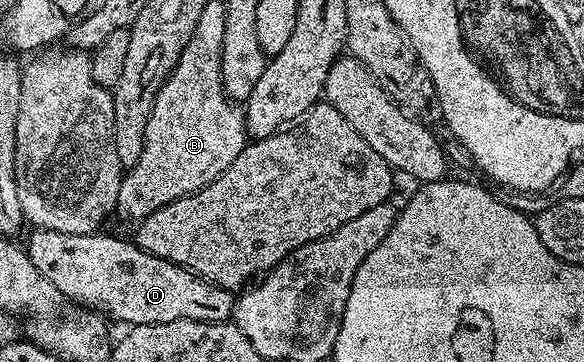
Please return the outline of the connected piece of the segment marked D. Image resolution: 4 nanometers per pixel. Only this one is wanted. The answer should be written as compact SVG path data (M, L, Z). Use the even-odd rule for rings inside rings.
M37 227L29 231L30 238L24 241L24 248L28 259L32 259L36 271L40 271L40 275L44 275L44 279L48 279L48 283L52 283L56 291L69 297L75 305L90 311L101 310L111 322L123 321L123 326L133 327L173 321L229 322L234 316L236 297L231 290L200 276L199 273L194 273L191 269L173 265L171 261L161 261L154 253L145 253L133 240L109 237L106 231L84 235L72 235L68 231L52 231Z

